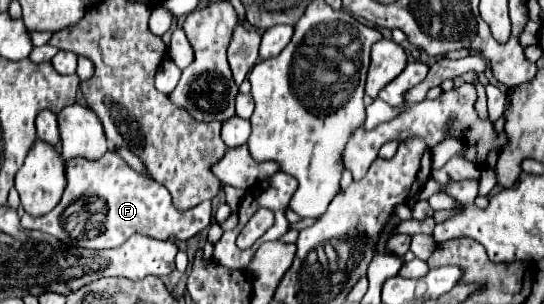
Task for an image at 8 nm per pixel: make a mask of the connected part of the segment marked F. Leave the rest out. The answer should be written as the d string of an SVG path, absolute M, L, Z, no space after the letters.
M107 151L101 159L89 161L89 159L71 159L67 161L67 189L63 193L63 199L59 201L59 205L41 215L41 217L33 217L25 213L20 218L25 229L39 229L43 233L47 233L47 225L51 227L51 235L55 235L57 239L69 239L69 235L65 235L65 227L61 227L61 219L57 219L57 215L61 215L63 205L75 203L77 199L87 199L87 197L101 197L105 199L107 205L107 215L105 215L105 231L101 235L97 235L97 239L89 239L89 243L85 243L85 247L89 249L111 249L111 247L119 247L123 245L133 233L141 233L159 241L167 241L167 239L177 239L177 241L187 241L193 235L197 235L201 229L207 228L213 217L213 209L211 201L204 201L191 209L177 209L173 207L171 199L165 199L165 187L153 179L147 179L145 175L139 175L137 171L133 171L117 153Z

